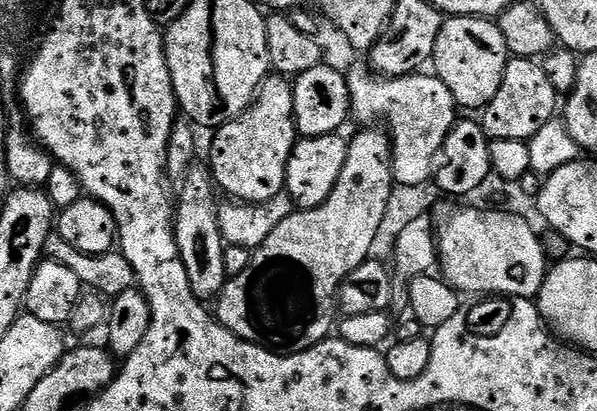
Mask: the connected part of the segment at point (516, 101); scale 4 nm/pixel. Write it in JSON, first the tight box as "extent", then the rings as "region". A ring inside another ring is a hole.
{"extent":[482,58,558,141],"region":[[[509,58],[506,73],[502,77],[502,85],[498,93],[494,93],[494,101],[483,108],[482,126],[489,140],[498,141],[531,141],[543,127],[553,122],[558,115],[558,96],[546,77],[543,62],[534,59]]]}

